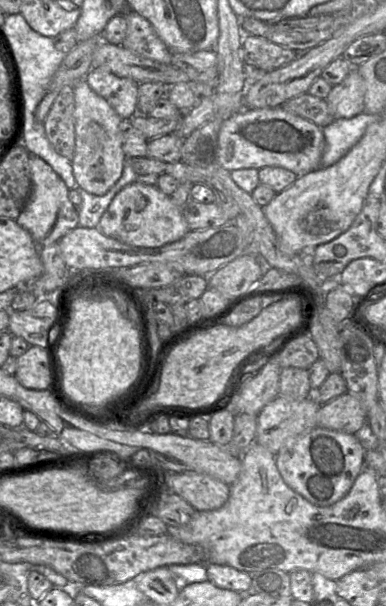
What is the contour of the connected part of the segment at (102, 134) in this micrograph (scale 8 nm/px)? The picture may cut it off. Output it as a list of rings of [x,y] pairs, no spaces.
[[[85,79],[74,85],[75,153],[74,177],[79,187],[94,195],[105,195],[120,179],[126,163],[123,150],[124,122],[111,105],[95,93]]]

